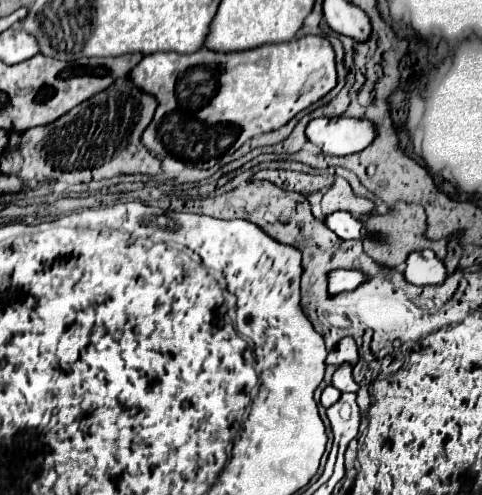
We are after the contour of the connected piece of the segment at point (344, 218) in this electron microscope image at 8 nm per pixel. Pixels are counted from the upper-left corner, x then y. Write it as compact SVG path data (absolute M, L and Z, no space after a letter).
M334 211L324 217L324 225L342 239L362 239L362 223L346 211Z

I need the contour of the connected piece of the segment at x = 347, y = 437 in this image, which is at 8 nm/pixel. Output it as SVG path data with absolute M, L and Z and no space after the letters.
M342 393L342 397L326 411L334 441L332 447L336 445L336 457L338 451L346 451L348 443L358 435L358 425L360 425L360 409L356 405L356 395L354 393Z

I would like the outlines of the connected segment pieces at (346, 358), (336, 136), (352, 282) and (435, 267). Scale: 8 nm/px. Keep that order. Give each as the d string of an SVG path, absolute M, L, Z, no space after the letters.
M344 337L326 357L326 363L328 365L336 365L340 367L342 363L350 363L350 365L356 365L358 363L358 347L354 343L352 337Z
M320 117L310 121L306 137L326 155L352 155L376 139L376 125L356 117Z
M338 269L330 273L330 285L334 285L334 289L356 289L366 281L368 275L358 269Z
M412 251L406 259L404 277L414 285L438 285L446 279L446 269L434 251Z

